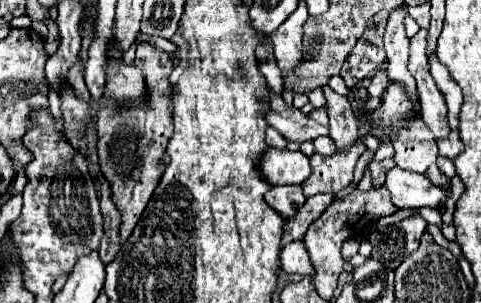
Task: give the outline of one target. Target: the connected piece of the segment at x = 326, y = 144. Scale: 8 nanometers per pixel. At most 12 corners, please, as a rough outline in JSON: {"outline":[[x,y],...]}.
{"outline":[[329,136],[313,140],[315,152],[321,156],[335,152]]}

